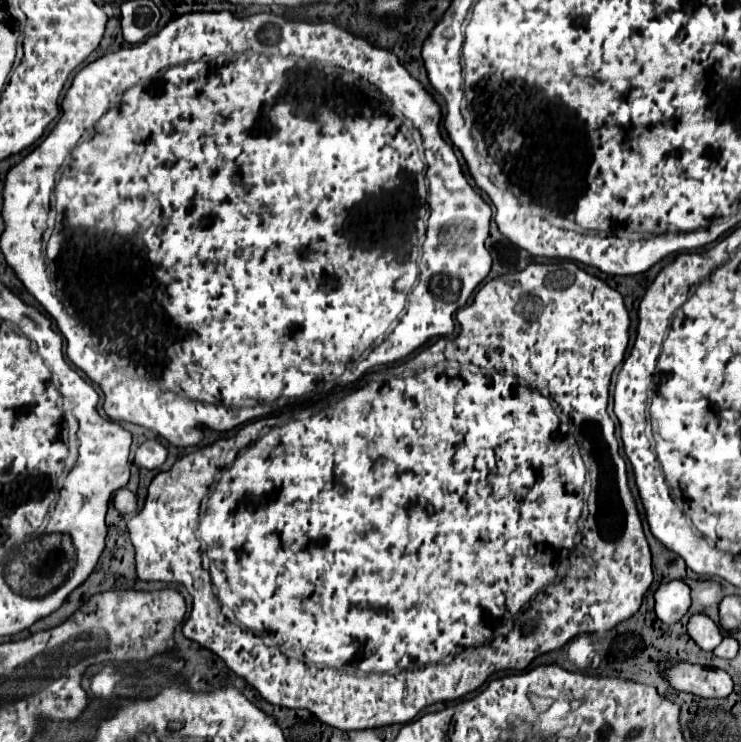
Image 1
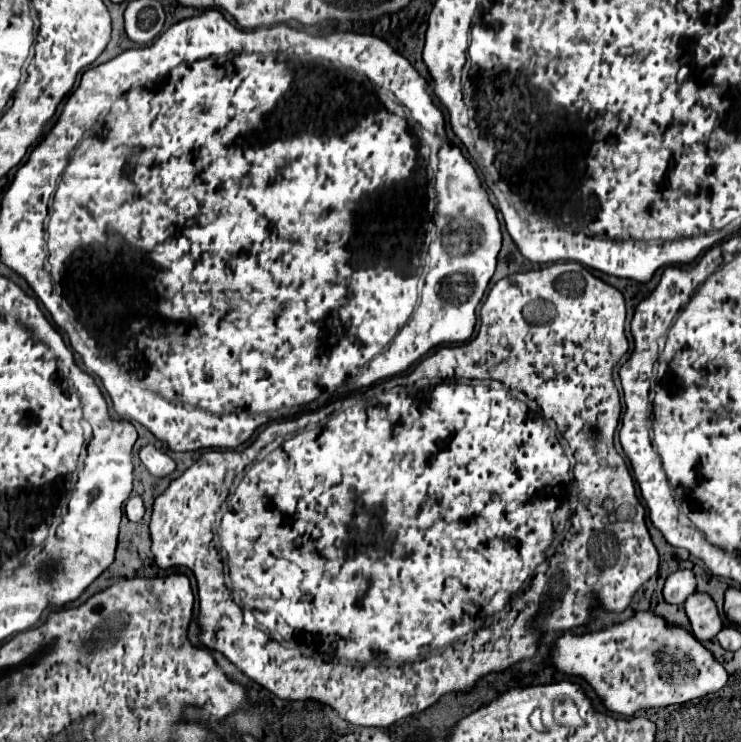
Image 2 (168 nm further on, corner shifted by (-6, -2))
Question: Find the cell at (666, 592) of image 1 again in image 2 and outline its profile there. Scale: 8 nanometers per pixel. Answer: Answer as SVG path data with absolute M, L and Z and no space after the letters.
M678 570L668 576L664 584L664 600L668 604L684 604L690 594L696 592L696 578L690 570Z

